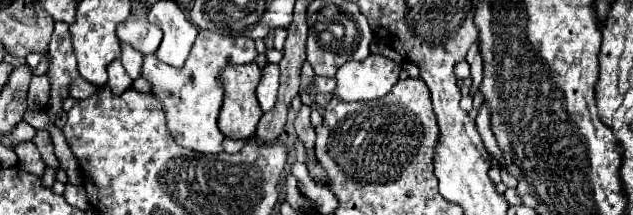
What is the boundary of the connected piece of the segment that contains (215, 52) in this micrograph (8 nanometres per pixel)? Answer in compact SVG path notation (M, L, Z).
M199 31L197 41L181 69L171 67L155 55L143 57L143 71L141 75L151 83L151 95L155 95L165 111L167 129L171 131L173 139L187 149L199 153L221 153L223 133L217 127L217 115L221 111L223 101L223 85L219 83L219 69L225 65L241 65L255 61L257 51L251 37L223 37L211 31Z

